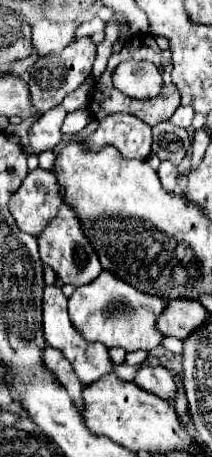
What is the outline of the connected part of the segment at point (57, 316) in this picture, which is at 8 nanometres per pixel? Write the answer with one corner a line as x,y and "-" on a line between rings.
45,287
45,295
43,295
43,329
47,331
47,343
51,347
57,347
65,353
65,357
69,359
77,379
81,381
81,385
91,385
97,379
101,379
103,375
109,375
115,371
115,363
109,357
109,349
103,343
97,341
87,341
69,321
69,313
67,313
67,297
61,289
53,287

